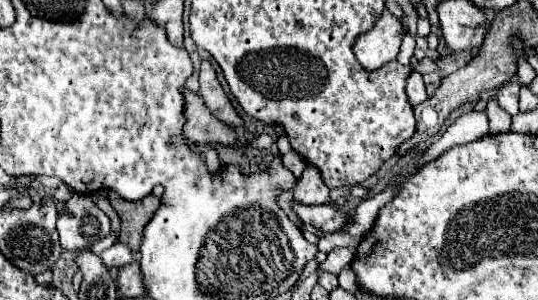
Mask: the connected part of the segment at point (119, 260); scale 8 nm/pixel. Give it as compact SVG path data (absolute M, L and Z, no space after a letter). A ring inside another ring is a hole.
M114 243L112 247L108 247L106 251L102 251L100 253L100 259L102 259L102 263L106 265L106 267L124 267L126 263L130 263L130 261L134 261L134 255L132 255L132 251L126 247L126 245L122 245L122 243Z

